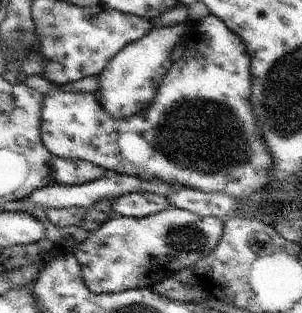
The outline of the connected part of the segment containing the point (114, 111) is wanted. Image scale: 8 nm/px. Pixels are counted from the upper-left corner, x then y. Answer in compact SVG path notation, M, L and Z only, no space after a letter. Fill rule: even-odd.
M182 22L176 26L154 26L146 36L136 40L136 42L126 44L110 60L100 73L100 84L98 84L96 98L114 120L132 118L132 116L140 114L142 110L146 110L154 102L158 88L173 64L170 60L170 54L172 54L174 46L183 42L191 31L192 25L191 22Z

